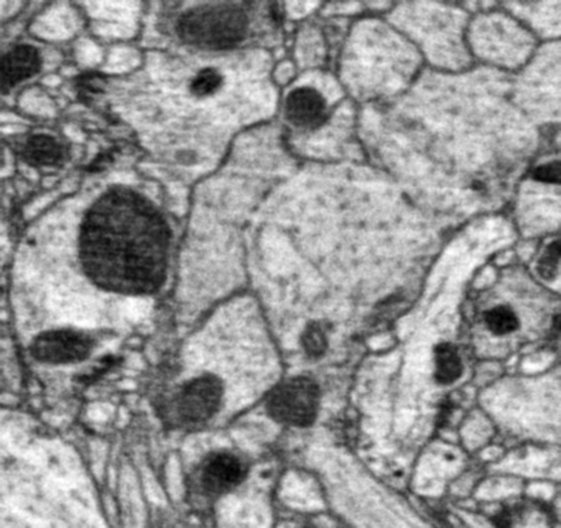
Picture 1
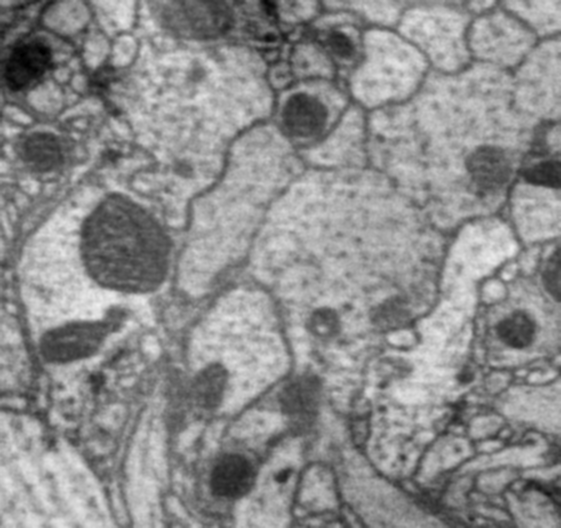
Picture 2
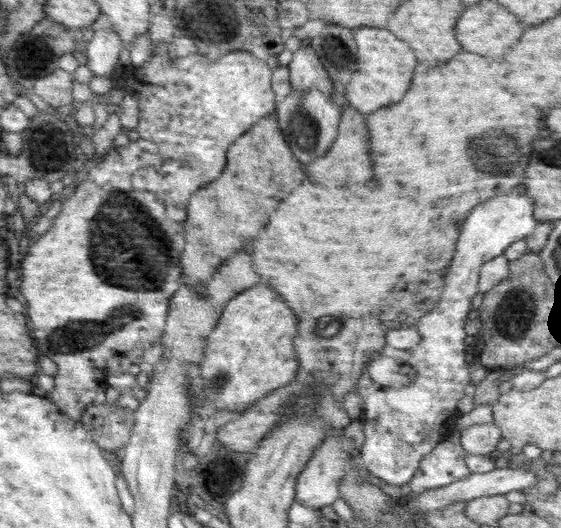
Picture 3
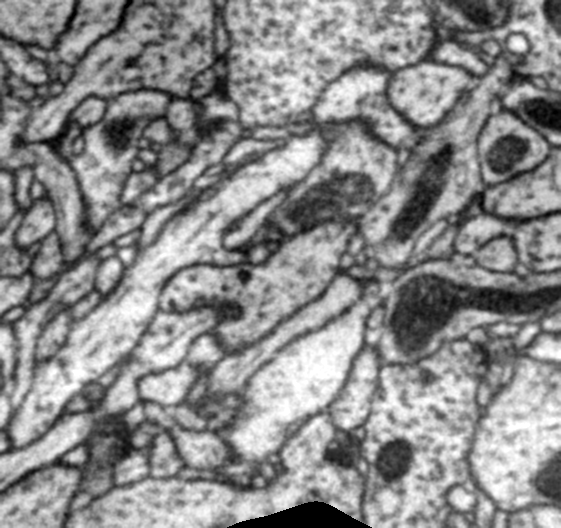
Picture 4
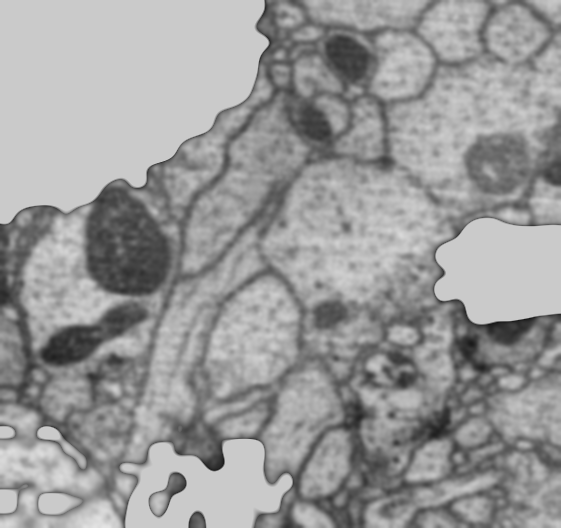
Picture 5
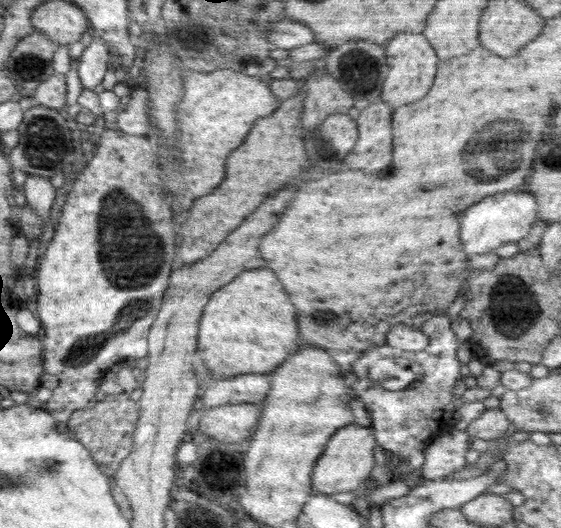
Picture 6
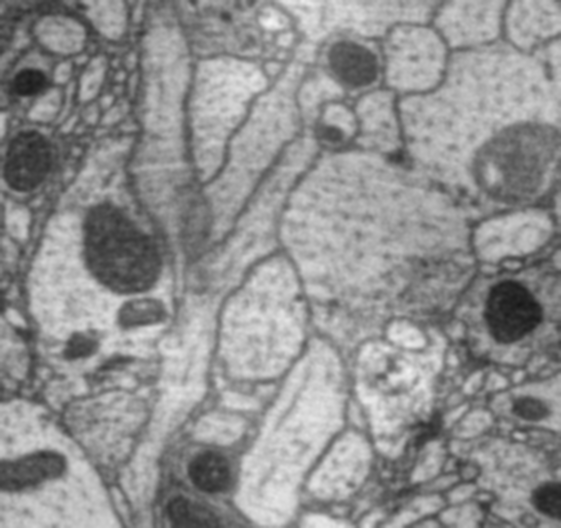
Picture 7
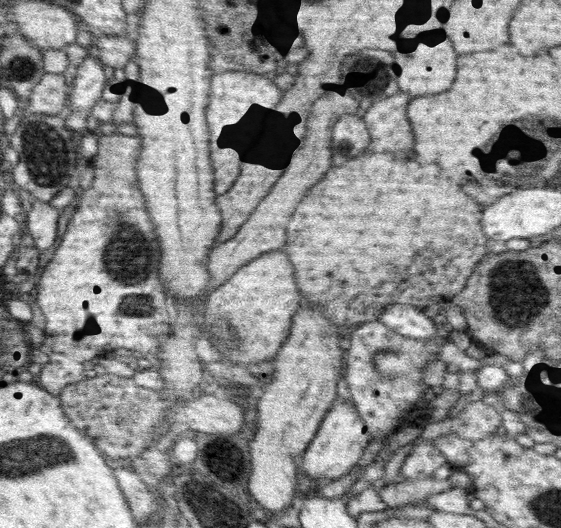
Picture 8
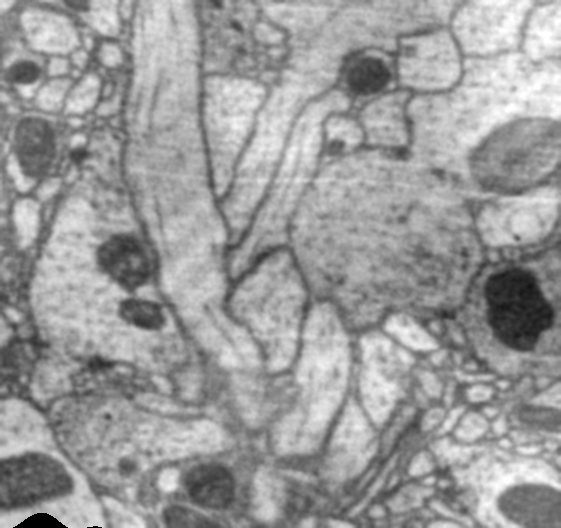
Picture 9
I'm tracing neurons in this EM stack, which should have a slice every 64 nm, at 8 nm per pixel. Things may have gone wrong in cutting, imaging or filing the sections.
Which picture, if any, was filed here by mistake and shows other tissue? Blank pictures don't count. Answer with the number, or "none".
4

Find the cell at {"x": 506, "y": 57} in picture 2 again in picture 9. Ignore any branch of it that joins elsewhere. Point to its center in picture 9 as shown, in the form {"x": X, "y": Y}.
{"x": 553, "y": 30}

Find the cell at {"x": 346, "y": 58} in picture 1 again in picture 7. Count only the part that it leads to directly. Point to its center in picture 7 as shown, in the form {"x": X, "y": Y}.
{"x": 417, "y": 64}

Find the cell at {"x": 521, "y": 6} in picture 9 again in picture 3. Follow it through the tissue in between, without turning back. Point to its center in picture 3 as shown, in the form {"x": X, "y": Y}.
{"x": 428, "y": 22}

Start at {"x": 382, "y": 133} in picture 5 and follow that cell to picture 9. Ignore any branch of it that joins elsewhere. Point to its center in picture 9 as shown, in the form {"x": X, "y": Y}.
{"x": 383, "y": 116}

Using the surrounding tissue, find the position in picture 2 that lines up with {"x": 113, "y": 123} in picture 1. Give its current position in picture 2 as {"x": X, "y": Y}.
{"x": 114, "y": 123}

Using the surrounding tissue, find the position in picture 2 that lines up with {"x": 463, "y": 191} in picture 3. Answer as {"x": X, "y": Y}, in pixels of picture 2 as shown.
{"x": 454, "y": 199}

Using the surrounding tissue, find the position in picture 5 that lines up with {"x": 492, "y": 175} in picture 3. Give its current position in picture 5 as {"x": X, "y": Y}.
{"x": 490, "y": 189}

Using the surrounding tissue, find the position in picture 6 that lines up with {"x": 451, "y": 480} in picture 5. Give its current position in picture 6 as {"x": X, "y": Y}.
{"x": 471, "y": 476}

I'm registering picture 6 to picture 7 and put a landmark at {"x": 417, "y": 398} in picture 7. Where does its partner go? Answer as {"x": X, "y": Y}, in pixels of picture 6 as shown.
{"x": 426, "y": 395}

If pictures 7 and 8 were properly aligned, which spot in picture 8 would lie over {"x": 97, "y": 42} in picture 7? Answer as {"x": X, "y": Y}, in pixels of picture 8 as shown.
{"x": 92, "y": 34}

